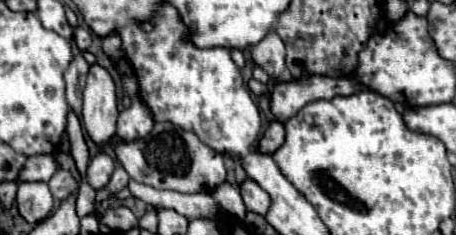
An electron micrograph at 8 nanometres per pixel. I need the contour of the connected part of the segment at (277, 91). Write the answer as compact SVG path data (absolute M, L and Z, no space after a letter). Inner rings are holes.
M305 74L291 82L275 82L269 94L269 108L279 122L287 122L305 104L317 100L329 100L333 96L349 96L357 90L363 90L363 86L355 84L349 78Z

